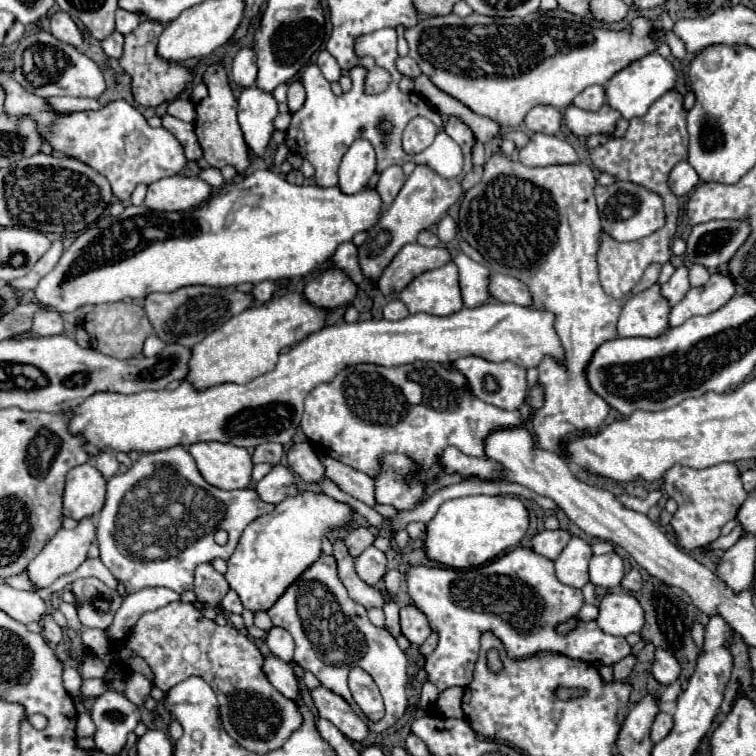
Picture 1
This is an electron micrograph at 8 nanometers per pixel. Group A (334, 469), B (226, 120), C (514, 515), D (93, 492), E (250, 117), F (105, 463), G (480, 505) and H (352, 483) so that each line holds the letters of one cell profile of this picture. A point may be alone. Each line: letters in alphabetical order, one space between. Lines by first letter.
A H
B
C G
D
E
F

